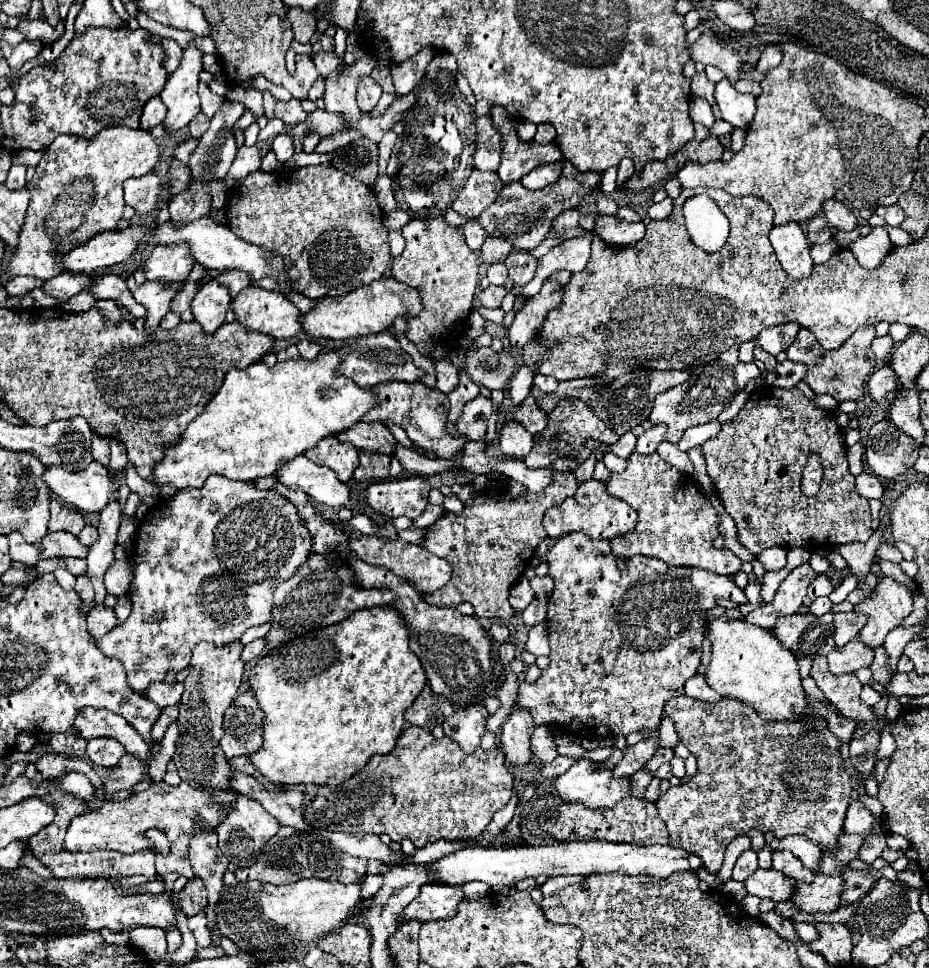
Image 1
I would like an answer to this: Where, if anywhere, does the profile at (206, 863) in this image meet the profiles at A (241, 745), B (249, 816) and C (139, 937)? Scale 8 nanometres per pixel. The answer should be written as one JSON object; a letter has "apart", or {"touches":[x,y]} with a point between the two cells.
{"A":"apart","B":{"touches":[220,848]},"C":"apart"}

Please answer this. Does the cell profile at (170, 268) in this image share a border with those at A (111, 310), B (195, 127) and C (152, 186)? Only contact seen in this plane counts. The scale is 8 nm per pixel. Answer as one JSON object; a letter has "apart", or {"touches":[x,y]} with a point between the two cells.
{"A":"apart","B":"apart","C":"apart"}

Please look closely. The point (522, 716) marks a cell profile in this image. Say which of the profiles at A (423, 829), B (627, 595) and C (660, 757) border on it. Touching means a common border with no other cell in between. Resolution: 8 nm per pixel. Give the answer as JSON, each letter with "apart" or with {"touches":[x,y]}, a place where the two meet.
{"A":{"touches":[504,755]},"B":{"touches":[529,712]},"C":"apart"}

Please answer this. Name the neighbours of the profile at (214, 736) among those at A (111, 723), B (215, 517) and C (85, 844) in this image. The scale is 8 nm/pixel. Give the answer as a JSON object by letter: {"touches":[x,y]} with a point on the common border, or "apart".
{"A":"apart","B":{"touches":[212,644]},"C":{"touches":[204,788]}}

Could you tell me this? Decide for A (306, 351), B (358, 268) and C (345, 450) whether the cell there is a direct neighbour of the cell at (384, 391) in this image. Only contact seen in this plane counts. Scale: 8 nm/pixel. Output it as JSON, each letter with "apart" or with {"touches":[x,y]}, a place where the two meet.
{"A":"apart","B":"apart","C":"apart"}

